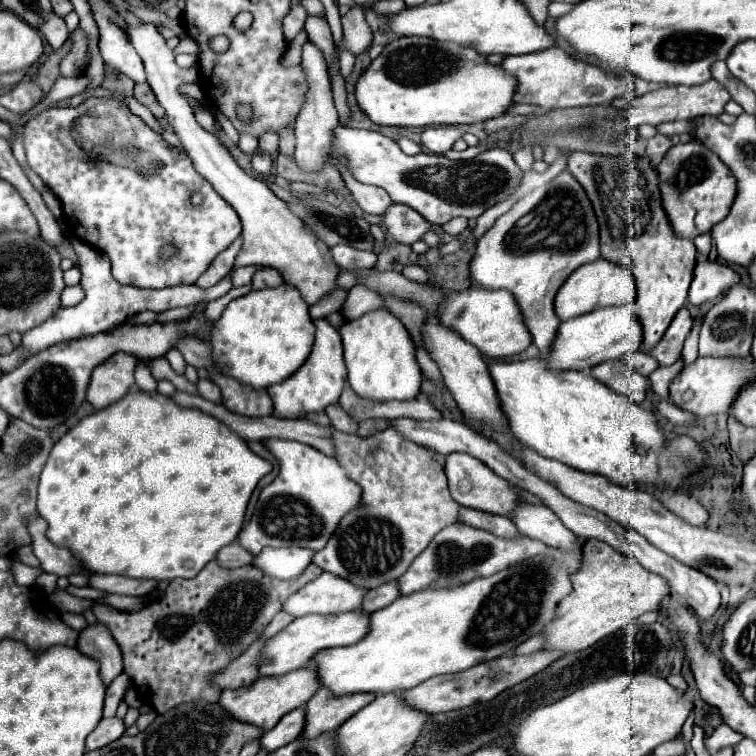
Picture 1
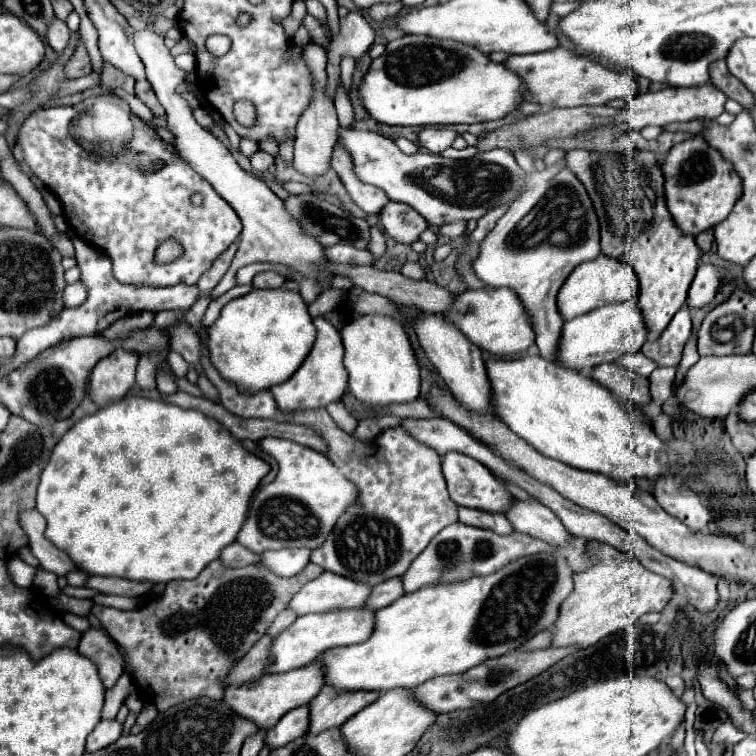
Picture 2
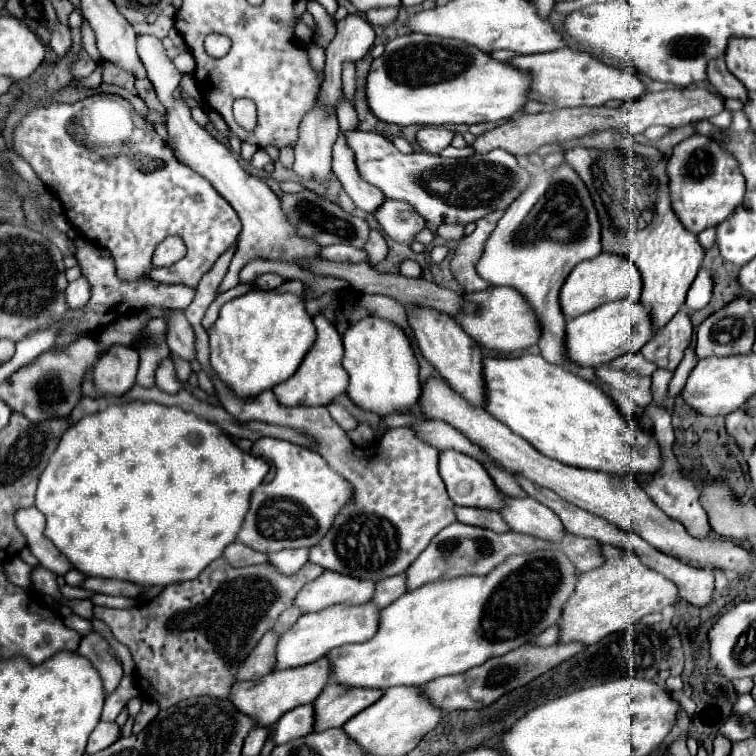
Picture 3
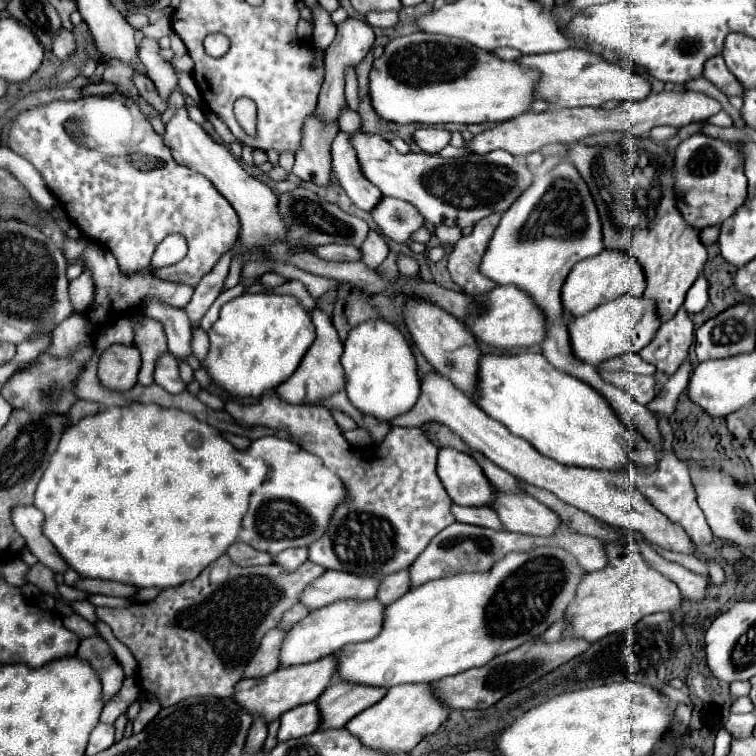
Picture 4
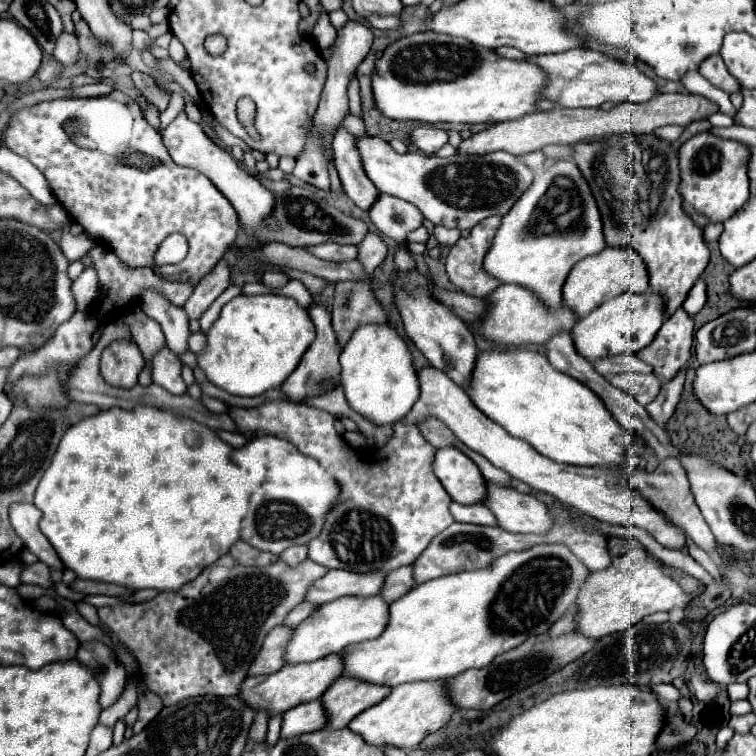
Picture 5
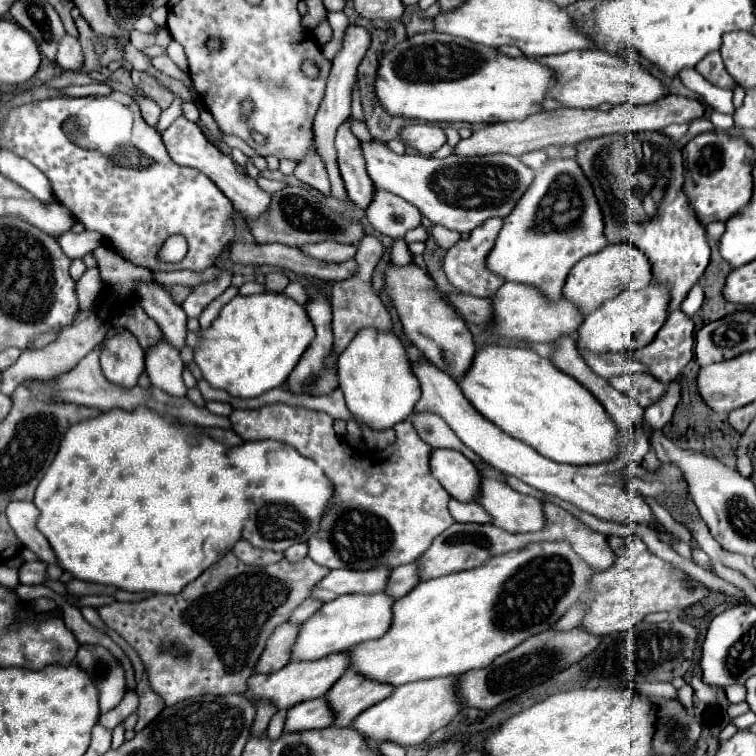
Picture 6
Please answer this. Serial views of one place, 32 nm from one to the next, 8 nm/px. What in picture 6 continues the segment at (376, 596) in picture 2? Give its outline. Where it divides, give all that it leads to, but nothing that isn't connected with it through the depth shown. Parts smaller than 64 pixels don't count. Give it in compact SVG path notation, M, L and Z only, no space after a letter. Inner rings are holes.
M412 562L412 564L406 564L406 566L400 566L400 568L392 570L384 592L386 592L388 596L392 596L394 600L402 598L406 592L410 592L410 590L418 584L416 568L418 568L416 562Z

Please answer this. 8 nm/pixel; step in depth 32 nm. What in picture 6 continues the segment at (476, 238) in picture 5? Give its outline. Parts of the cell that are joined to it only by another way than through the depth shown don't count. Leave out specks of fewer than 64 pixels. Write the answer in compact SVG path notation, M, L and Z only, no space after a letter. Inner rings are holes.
M492 218L484 224L480 224L478 228L474 228L468 238L462 238L456 246L452 246L448 250L448 254L444 258L444 272L446 272L446 278L450 280L450 284L458 292L470 294L470 296L492 296L504 284L504 280L500 276L492 276L492 272L488 272L488 268L484 264L500 228L502 228L502 218Z

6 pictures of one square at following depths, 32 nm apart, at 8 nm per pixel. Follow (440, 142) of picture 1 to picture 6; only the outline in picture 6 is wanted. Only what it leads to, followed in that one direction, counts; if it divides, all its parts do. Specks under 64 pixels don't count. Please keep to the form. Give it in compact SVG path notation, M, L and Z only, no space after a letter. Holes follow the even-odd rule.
M412 124L402 130L402 140L408 146L414 146L420 154L430 156L442 144L446 144L446 134L442 128L438 128L434 124Z

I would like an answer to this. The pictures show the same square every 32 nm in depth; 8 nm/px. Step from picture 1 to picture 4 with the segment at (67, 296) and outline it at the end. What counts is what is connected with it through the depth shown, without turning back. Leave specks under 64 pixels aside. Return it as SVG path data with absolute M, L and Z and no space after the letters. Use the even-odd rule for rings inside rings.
M82 272L76 280L72 280L70 288L68 288L68 294L70 294L74 310L84 312L88 308L88 304L92 302L92 296L94 296L94 284L92 284L90 274Z

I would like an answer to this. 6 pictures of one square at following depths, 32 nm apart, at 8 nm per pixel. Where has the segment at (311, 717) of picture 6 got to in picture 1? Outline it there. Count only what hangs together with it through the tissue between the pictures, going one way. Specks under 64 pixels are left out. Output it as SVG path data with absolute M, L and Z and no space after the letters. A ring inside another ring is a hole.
M296 708L288 712L272 730L266 730L260 738L260 750L274 752L276 748L296 740L304 726L304 708Z

